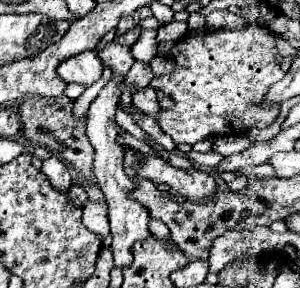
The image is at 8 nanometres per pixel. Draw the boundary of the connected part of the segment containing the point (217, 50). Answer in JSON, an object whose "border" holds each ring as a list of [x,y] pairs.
{"border":[[[254,23],[240,31],[218,29],[176,41],[170,51],[176,71],[150,81],[154,89],[168,93],[176,103],[170,111],[158,115],[162,131],[168,133],[176,145],[192,145],[210,135],[234,135],[268,127],[278,115],[278,105],[260,109],[260,103],[270,85],[284,77],[284,71],[274,61],[274,55],[278,53],[274,43],[276,37]]]}

